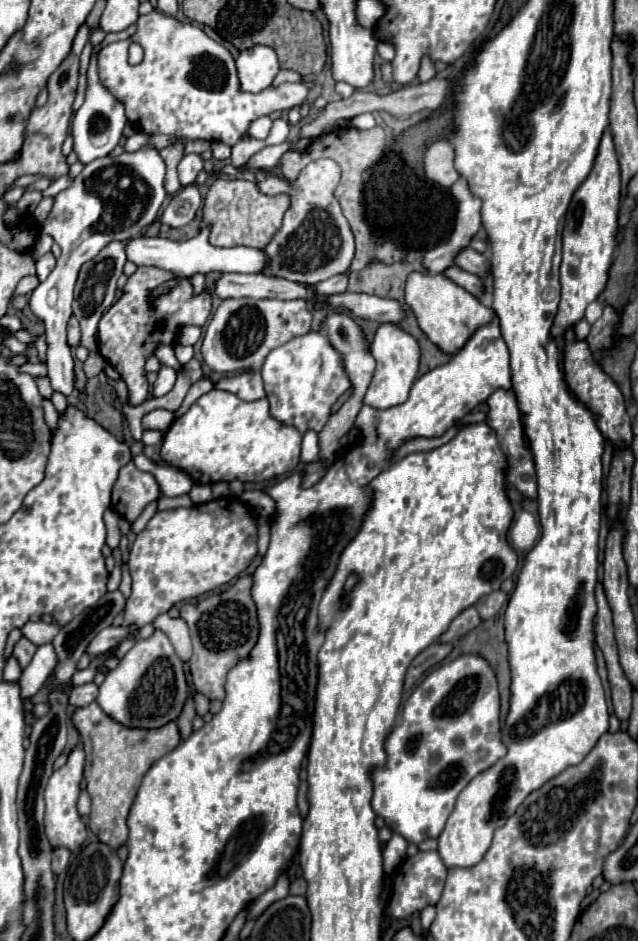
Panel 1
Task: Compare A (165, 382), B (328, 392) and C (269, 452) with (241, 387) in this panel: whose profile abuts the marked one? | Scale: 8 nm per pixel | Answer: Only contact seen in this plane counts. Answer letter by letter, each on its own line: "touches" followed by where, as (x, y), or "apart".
A: apart
B: touches (263, 384)
C: touches (238, 395)

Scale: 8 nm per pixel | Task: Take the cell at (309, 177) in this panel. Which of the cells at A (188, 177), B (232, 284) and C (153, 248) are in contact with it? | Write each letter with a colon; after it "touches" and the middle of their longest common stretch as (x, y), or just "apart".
A: apart
B: touches (281, 277)
C: touches (269, 259)

